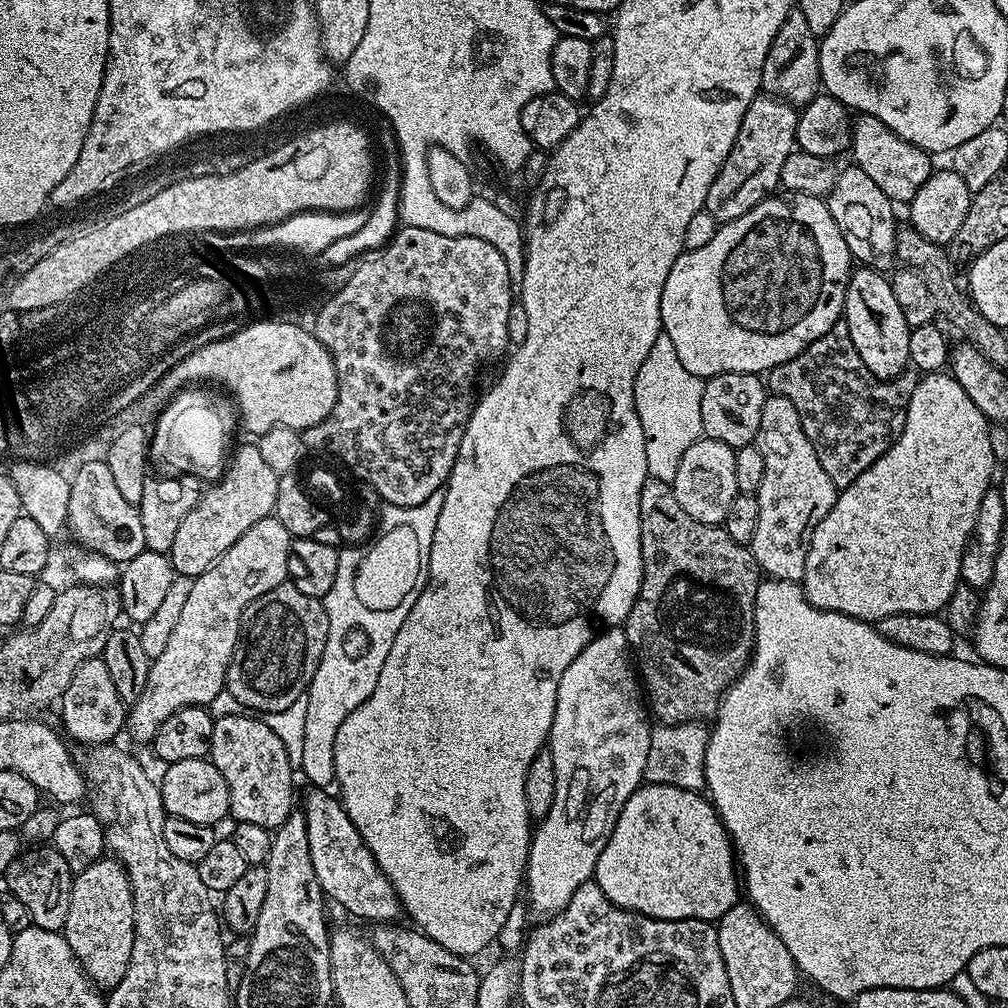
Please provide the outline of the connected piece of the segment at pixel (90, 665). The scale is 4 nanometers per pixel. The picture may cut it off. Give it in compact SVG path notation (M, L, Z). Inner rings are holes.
M103 658L82 662L82 666L74 670L70 686L66 686L58 701L59 708L60 716L64 719L63 731L69 737L72 735L80 746L111 744L117 739L116 735L126 728L126 705L122 698L118 698L118 690L114 690L114 681L110 679L110 670L106 670Z

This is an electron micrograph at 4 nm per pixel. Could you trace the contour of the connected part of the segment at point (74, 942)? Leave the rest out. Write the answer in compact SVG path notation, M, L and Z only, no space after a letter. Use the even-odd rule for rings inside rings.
M101 858L95 860L90 866L86 866L86 870L75 873L72 878L72 893L70 894L70 914L66 914L66 926L62 933L66 938L66 942L70 946L70 950L74 950L76 961L84 968L88 979L101 990L111 990L118 986L118 982L122 982L122 978L126 978L126 966L130 966L130 950L134 950L134 894L130 886L130 878L128 871L115 858Z

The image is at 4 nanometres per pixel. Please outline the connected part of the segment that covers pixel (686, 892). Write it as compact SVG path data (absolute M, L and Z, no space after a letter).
M641 783L640 787L626 798L626 806L618 814L618 822L614 822L614 830L608 835L606 846L596 863L595 884L600 887L602 894L614 902L614 906L625 908L631 912L637 912L650 918L659 920L707 920L709 922L718 922L726 910L730 910L735 904L741 903L742 884L738 879L738 861L735 851L732 847L732 839L728 837L728 831L724 829L724 824L716 812L716 807L707 795L699 791L691 792L690 789L680 789L678 786Z

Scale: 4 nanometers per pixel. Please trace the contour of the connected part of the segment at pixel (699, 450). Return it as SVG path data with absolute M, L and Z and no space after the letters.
M707 438L696 440L694 446L690 446L686 454L682 454L682 463L678 465L678 474L674 474L671 486L678 506L682 506L682 510L686 510L690 518L703 524L723 525L726 514L730 511L730 502L734 502L737 493L735 457L735 448L726 446L726 442Z

